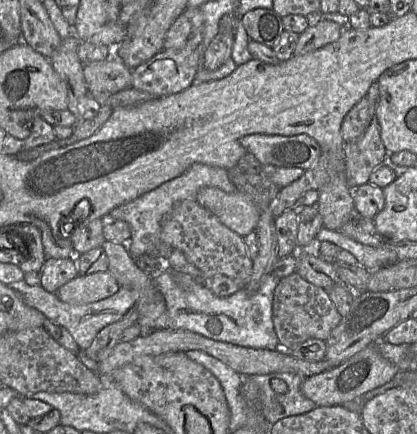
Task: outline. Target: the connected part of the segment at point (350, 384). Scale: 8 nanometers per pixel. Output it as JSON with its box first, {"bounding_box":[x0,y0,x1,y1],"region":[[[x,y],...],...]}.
{"bounding_box":[301,345,401,407],"region":[[[370,345],[340,366],[304,379],[301,392],[317,407],[340,406],[386,384],[401,370],[400,365],[390,362],[379,353],[375,345]]]}

